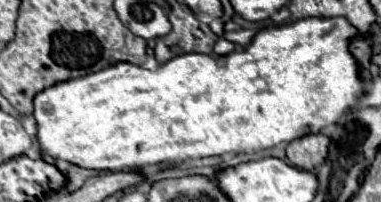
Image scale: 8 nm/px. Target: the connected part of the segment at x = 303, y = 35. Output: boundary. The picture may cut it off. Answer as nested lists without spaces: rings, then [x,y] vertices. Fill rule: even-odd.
[[[333,17],[333,19],[301,19],[301,21],[293,21],[287,25],[279,25],[279,27],[269,27],[259,31],[253,41],[237,53],[225,55],[225,57],[217,57],[217,55],[201,55],[201,53],[189,53],[189,55],[179,55],[163,65],[159,65],[155,71],[143,69],[139,65],[127,63],[127,61],[119,61],[115,65],[109,65],[107,69],[101,69],[97,73],[89,73],[77,79],[69,79],[63,83],[57,83],[53,87],[47,87],[43,91],[39,91],[33,99],[35,111],[33,117],[37,121],[37,141],[41,145],[41,153],[43,157],[53,157],[53,159],[65,159],[73,165],[79,165],[83,169],[97,169],[97,171],[127,171],[127,169],[135,169],[135,167],[143,167],[143,165],[153,165],[153,163],[175,163],[175,161],[187,161],[191,159],[199,159],[199,157],[213,157],[213,155],[225,155],[225,153],[257,153],[269,147],[275,147],[279,143],[291,143],[297,137],[309,135],[309,133],[319,133],[325,125],[335,123],[345,111],[349,111],[363,95],[361,87],[363,81],[357,73],[357,63],[351,57],[347,45],[349,39],[355,35],[357,31],[353,31],[353,25],[345,19],[345,17]]]

